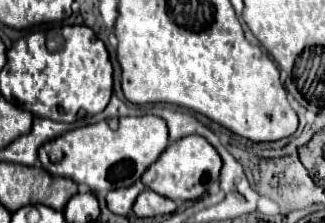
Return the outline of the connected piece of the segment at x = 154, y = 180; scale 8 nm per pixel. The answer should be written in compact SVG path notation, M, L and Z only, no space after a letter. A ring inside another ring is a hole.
M186 136L170 144L162 156L144 172L142 182L146 188L170 198L170 200L196 200L204 196L216 182L222 170L218 152L202 136Z

